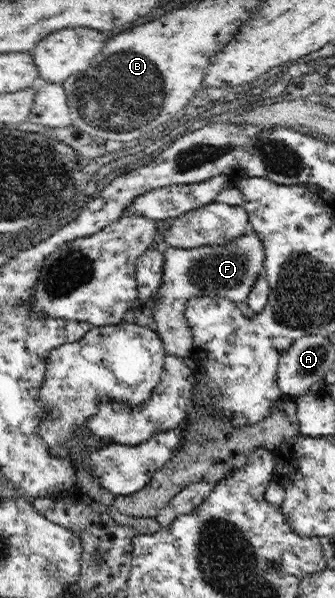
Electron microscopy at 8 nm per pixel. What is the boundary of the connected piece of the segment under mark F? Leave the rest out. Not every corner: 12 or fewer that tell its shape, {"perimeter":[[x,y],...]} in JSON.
{"perimeter":[[258,235],[170,247],[152,316],[168,356],[186,359],[196,296],[247,301],[266,273]]}

